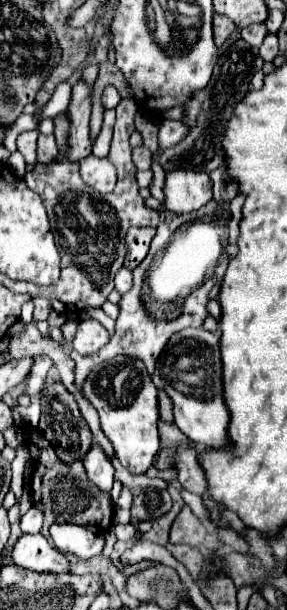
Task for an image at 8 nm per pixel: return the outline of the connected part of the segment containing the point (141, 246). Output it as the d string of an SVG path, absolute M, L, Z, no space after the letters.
M132 227L126 235L126 257L124 267L134 269L142 263L142 259L148 255L150 241L154 239L156 229L152 227Z

